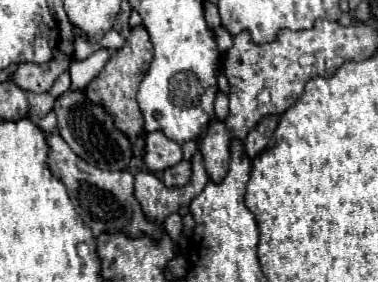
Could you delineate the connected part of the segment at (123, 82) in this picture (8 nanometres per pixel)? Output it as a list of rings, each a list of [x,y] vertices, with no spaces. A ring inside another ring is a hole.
[[[142,24],[134,26],[130,30],[130,36],[126,38],[124,46],[110,56],[110,62],[106,62],[102,74],[98,74],[98,78],[94,78],[84,90],[86,96],[94,104],[102,104],[114,116],[114,124],[128,138],[136,138],[144,130],[144,118],[142,118],[140,106],[136,102],[136,94],[138,94],[138,86],[140,86],[150,62],[152,62],[152,56],[154,56],[154,48],[152,48],[148,30]]]

